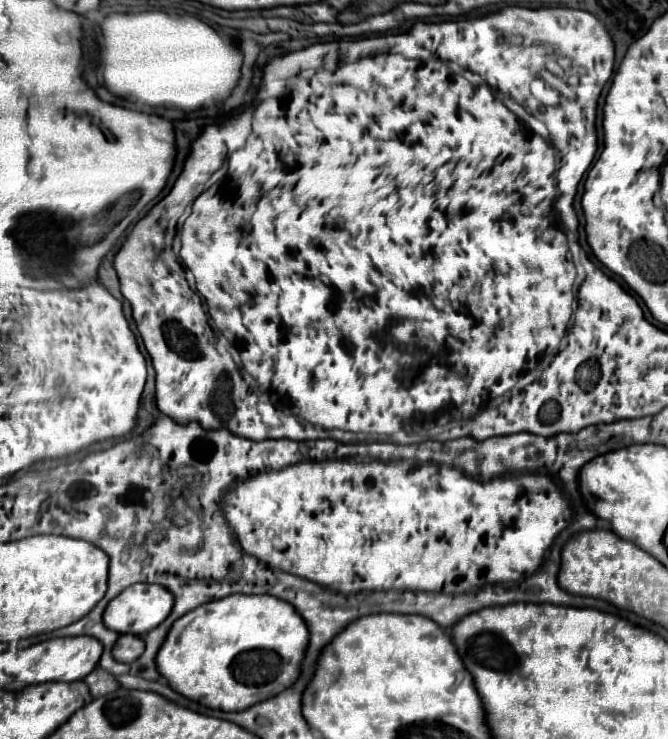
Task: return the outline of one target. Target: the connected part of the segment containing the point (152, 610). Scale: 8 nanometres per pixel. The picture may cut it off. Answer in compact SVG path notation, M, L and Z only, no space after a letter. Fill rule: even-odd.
M136 583L132 587L126 587L118 597L114 597L106 611L104 611L104 625L120 635L132 633L132 635L144 635L150 629L158 627L172 611L174 597L168 589L160 585L148 585L148 583Z

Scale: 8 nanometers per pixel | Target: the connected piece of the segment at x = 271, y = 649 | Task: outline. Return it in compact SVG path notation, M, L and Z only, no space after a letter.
M234 593L174 621L156 665L168 685L186 699L210 709L244 711L294 683L306 645L306 623L290 603L272 595Z

